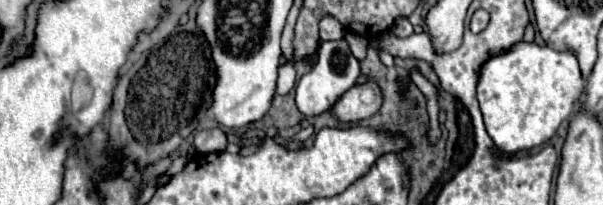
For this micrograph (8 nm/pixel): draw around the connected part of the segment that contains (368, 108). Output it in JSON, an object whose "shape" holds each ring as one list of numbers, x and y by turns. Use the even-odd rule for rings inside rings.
{"shape":[[366,82,362,86,352,86,348,92,344,92,336,104,330,108,330,114,346,124,370,118,374,112,378,112,382,104,380,88,372,82],[374,86,374,100,372,100,372,88]]}

